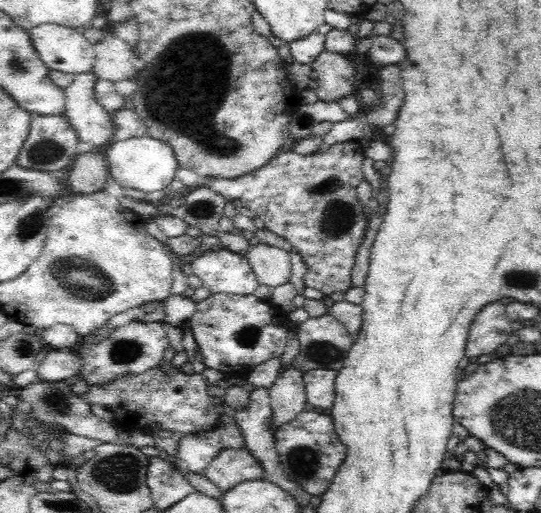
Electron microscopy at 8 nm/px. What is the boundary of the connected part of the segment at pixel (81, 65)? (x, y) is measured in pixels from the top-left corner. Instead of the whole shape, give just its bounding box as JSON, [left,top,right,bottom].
[28,23,94,75]

